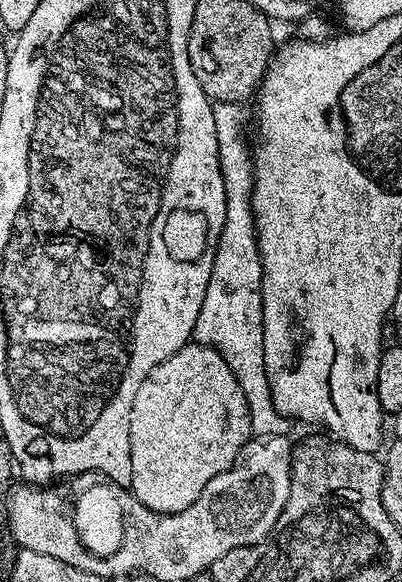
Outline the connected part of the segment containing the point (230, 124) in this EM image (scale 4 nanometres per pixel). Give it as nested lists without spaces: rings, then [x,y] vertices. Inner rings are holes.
[[[212,101],[214,131],[218,134],[218,166],[222,170],[222,186],[226,186],[226,220],[222,226],[220,244],[216,247],[214,270],[198,322],[192,331],[195,343],[214,349],[230,366],[242,394],[246,394],[253,436],[278,434],[288,436],[289,417],[277,410],[272,401],[264,365],[262,346],[262,294],[260,283],[264,268],[256,251],[256,223],[252,217],[252,165],[250,144],[244,141],[244,116],[241,105]]]

